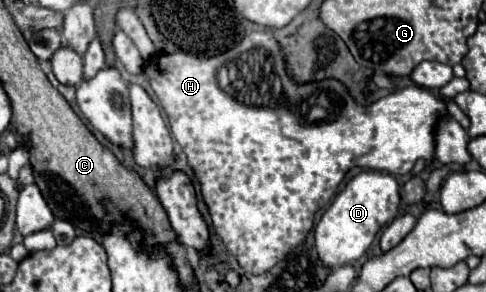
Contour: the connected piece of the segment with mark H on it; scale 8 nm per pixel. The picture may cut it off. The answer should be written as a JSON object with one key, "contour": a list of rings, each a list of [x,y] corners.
{"contour":[[[250,32],[238,42],[238,46],[234,46],[232,50],[228,50],[224,54],[212,56],[212,58],[200,58],[200,56],[184,54],[184,52],[162,52],[162,54],[152,56],[150,60],[152,62],[144,66],[144,76],[148,76],[150,88],[154,90],[154,94],[162,102],[164,112],[168,114],[168,122],[170,122],[170,128],[172,128],[172,134],[174,134],[176,142],[182,146],[190,166],[194,168],[196,176],[202,182],[202,196],[204,196],[204,200],[206,200],[206,204],[210,208],[214,228],[216,228],[218,236],[224,240],[224,244],[228,246],[228,250],[238,258],[240,266],[250,274],[268,272],[294,246],[304,242],[308,230],[314,224],[316,210],[330,202],[330,198],[336,194],[338,184],[342,182],[344,174],[352,166],[382,170],[382,172],[390,172],[390,174],[406,174],[406,172],[412,170],[412,166],[418,160],[424,160],[426,166],[430,166],[432,160],[434,160],[434,152],[436,152],[438,120],[440,120],[440,116],[448,116],[446,102],[442,98],[438,98],[436,94],[432,94],[428,88],[422,88],[422,86],[416,86],[416,84],[408,86],[408,88],[402,88],[398,92],[392,92],[392,94],[388,94],[388,96],[384,96],[384,98],[380,98],[380,100],[376,100],[372,104],[366,104],[366,106],[358,106],[352,100],[352,96],[348,94],[348,90],[344,88],[344,84],[336,82],[336,80],[322,80],[322,82],[296,86],[284,72],[284,58],[280,54],[280,46],[278,46],[276,38],[270,32]]]}

